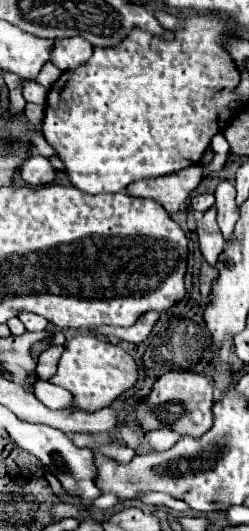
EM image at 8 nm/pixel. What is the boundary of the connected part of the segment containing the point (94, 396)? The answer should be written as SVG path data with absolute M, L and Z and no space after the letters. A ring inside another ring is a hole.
M77 335L65 343L65 351L59 359L57 373L49 381L73 393L75 397L73 407L97 411L107 407L115 397L119 397L123 391L135 385L137 363L119 345L99 341L95 335Z

